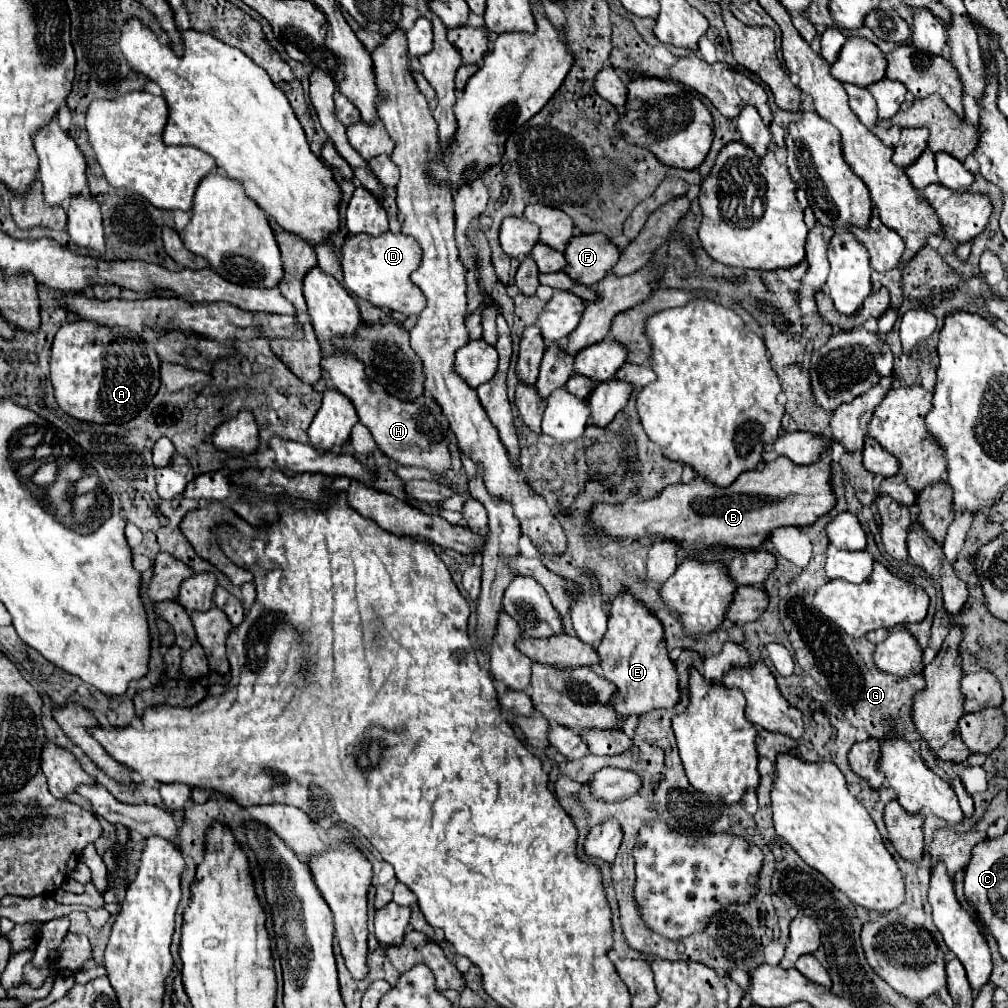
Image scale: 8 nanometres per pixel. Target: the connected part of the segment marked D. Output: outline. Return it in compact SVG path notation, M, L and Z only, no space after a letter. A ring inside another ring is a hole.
M383 232L381 236L357 234L345 240L341 248L341 268L345 288L353 292L357 298L363 298L379 308L387 308L391 312L401 312L405 316L419 314L423 310L423 292L411 286L409 274L419 266L421 248L415 238Z

